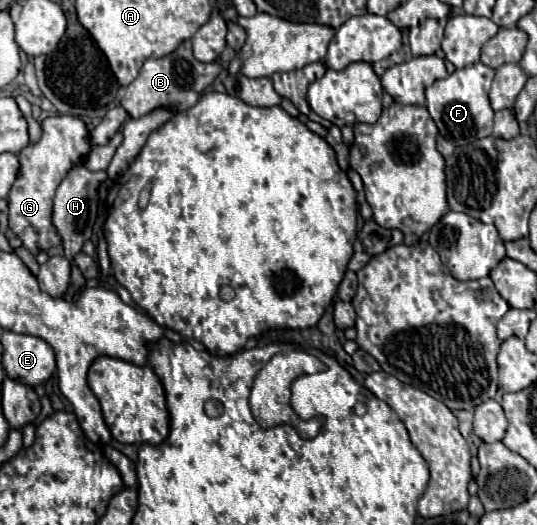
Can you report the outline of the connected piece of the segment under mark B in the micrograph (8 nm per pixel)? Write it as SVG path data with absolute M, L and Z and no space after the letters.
M183 41L171 55L145 61L137 79L129 87L123 89L121 105L133 119L147 115L149 111L153 111L155 107L161 107L161 105L173 107L177 111L185 111L197 103L201 91L219 75L219 71L221 71L221 65L217 65L217 63L197 61L191 51L191 41Z

